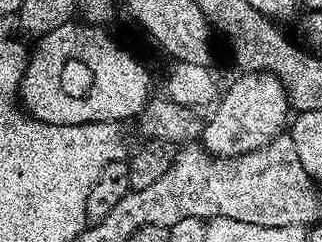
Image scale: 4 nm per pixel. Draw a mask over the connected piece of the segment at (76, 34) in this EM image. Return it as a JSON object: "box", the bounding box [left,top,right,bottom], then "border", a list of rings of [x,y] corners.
{"box":[18,21,154,125],"border":[[[73,21],[66,25],[58,25],[58,29],[54,29],[50,33],[39,36],[36,47],[36,52],[31,52],[28,60],[28,67],[24,71],[24,76],[20,82],[20,94],[18,96],[19,102],[22,104],[23,110],[32,118],[49,123],[50,125],[82,125],[83,123],[120,123],[124,119],[135,120],[140,115],[141,111],[147,106],[150,99],[153,98],[154,91],[152,91],[152,75],[127,51],[126,48],[120,47],[120,43],[111,35],[110,32],[104,28],[104,25],[93,25],[91,22]]]}

